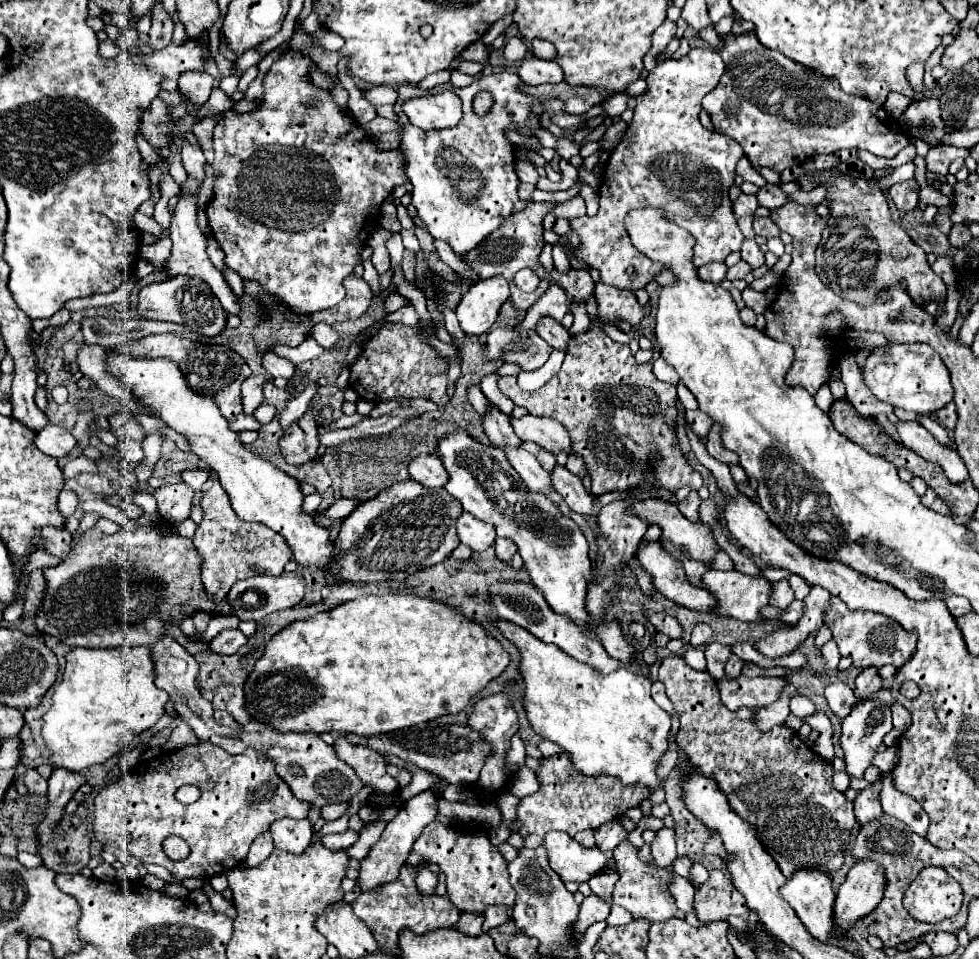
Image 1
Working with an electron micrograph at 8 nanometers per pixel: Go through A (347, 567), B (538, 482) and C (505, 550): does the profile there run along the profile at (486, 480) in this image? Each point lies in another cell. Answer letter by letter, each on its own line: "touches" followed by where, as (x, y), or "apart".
A: touches (454, 497)
B: touches (519, 475)
C: touches (510, 541)

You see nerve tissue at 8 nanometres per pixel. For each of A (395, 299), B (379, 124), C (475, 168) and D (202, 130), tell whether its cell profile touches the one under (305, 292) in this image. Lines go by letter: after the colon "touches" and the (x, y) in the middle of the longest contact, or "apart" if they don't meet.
A: apart
B: touches (367, 131)
C: touches (404, 163)
D: touches (212, 138)

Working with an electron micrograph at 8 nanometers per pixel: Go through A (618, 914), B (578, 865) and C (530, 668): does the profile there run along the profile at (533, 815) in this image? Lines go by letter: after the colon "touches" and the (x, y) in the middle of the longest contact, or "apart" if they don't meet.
A: apart
B: touches (557, 830)
C: touches (589, 776)

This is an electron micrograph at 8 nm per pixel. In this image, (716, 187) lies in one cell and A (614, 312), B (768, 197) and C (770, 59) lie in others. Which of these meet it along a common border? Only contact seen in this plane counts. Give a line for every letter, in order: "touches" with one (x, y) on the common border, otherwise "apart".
A: touches (616, 286)
B: apart
C: touches (719, 79)

